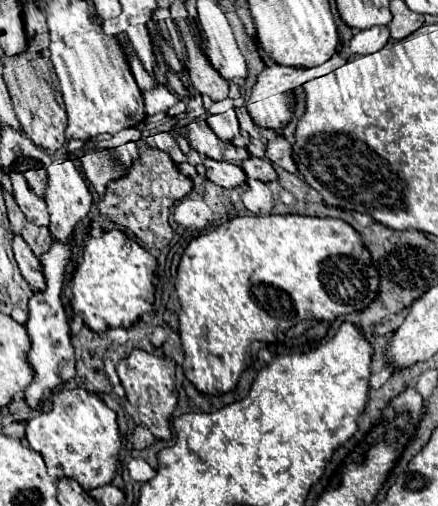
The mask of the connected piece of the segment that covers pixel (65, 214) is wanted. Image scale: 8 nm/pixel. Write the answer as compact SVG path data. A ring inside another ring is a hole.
M70 158L54 160L46 170L48 170L48 186L46 186L44 200L46 200L48 212L50 212L50 226L48 228L56 240L66 242L72 236L76 224L88 214L90 204L92 204L92 196L88 192L88 184L82 178L78 166Z

